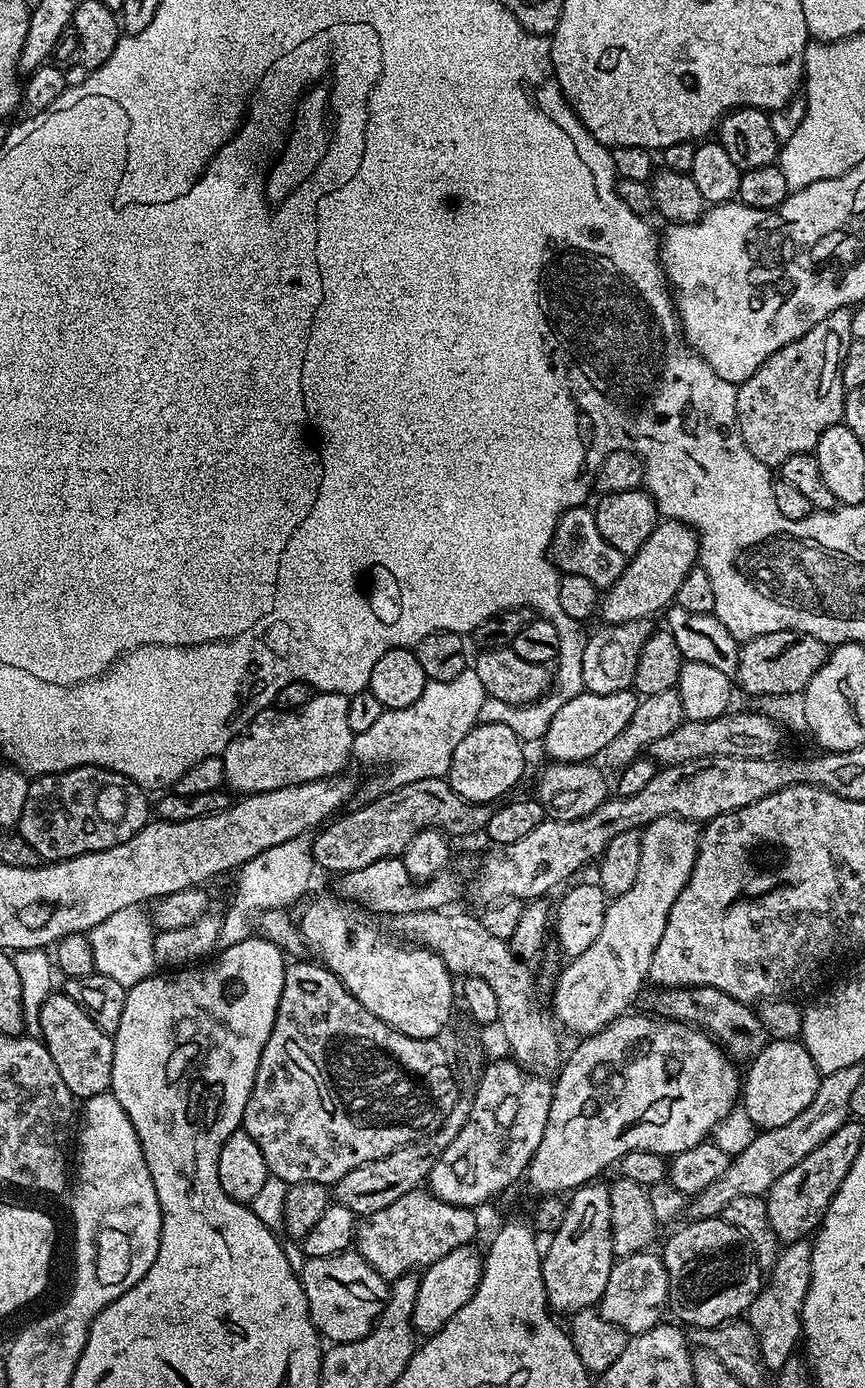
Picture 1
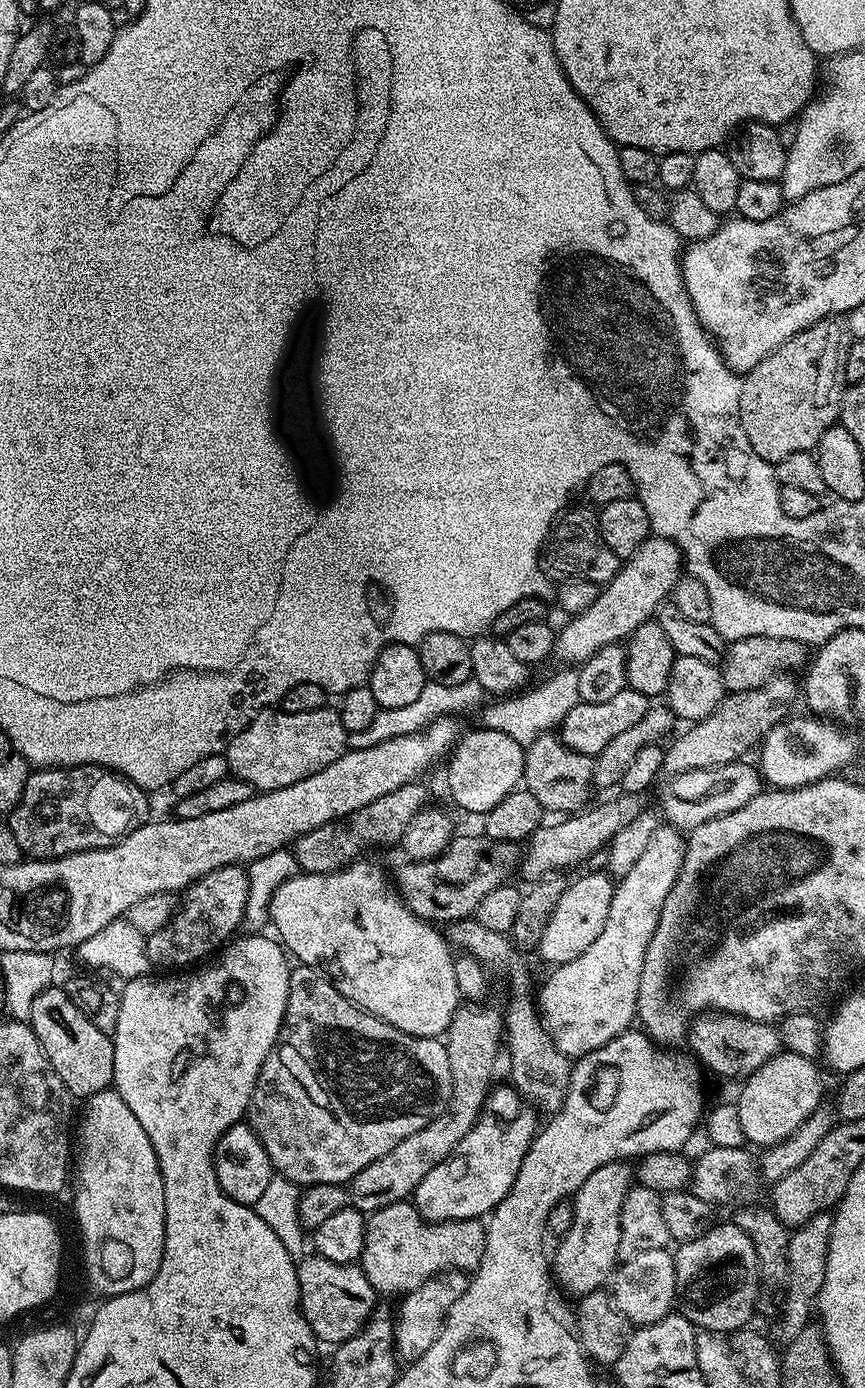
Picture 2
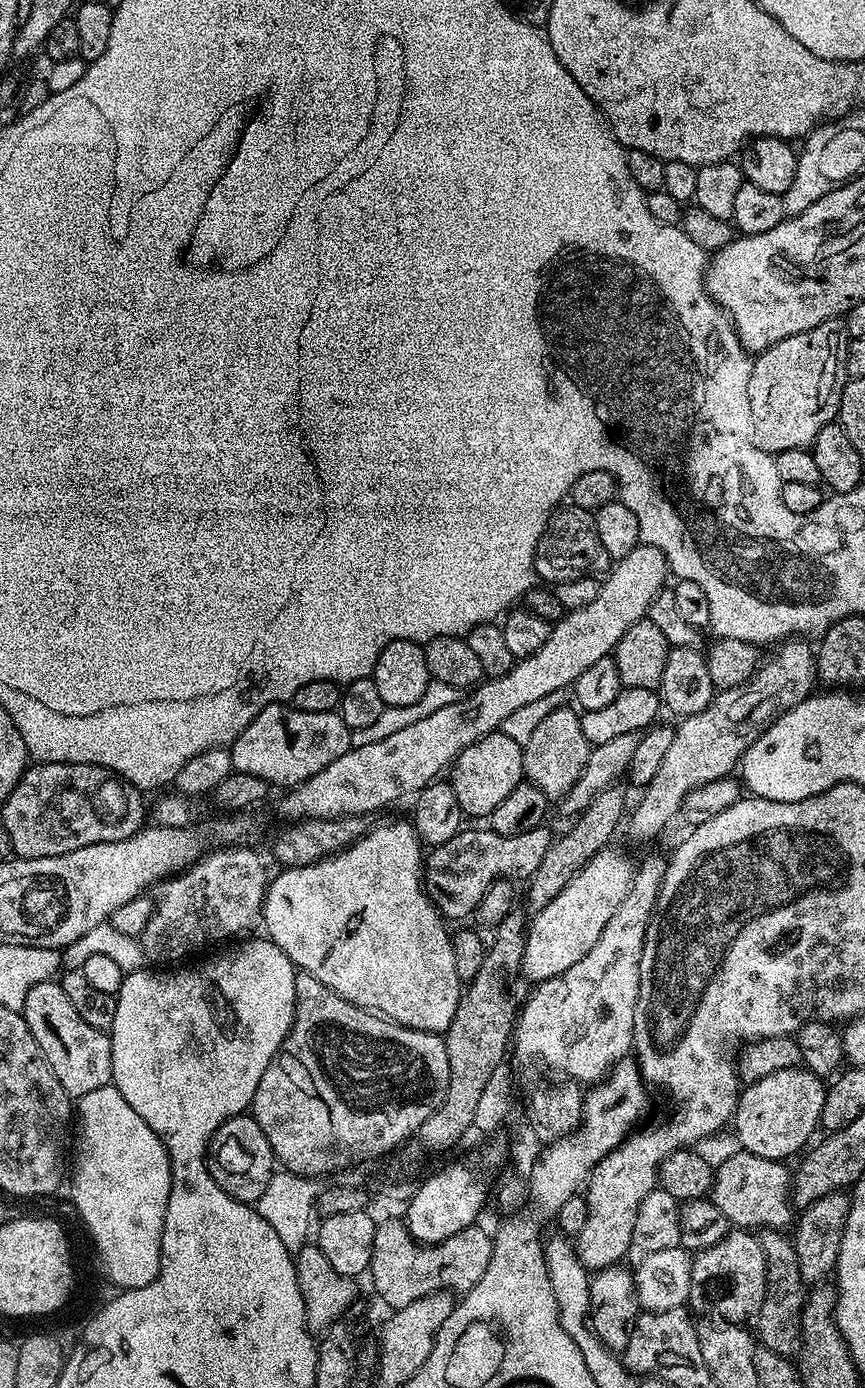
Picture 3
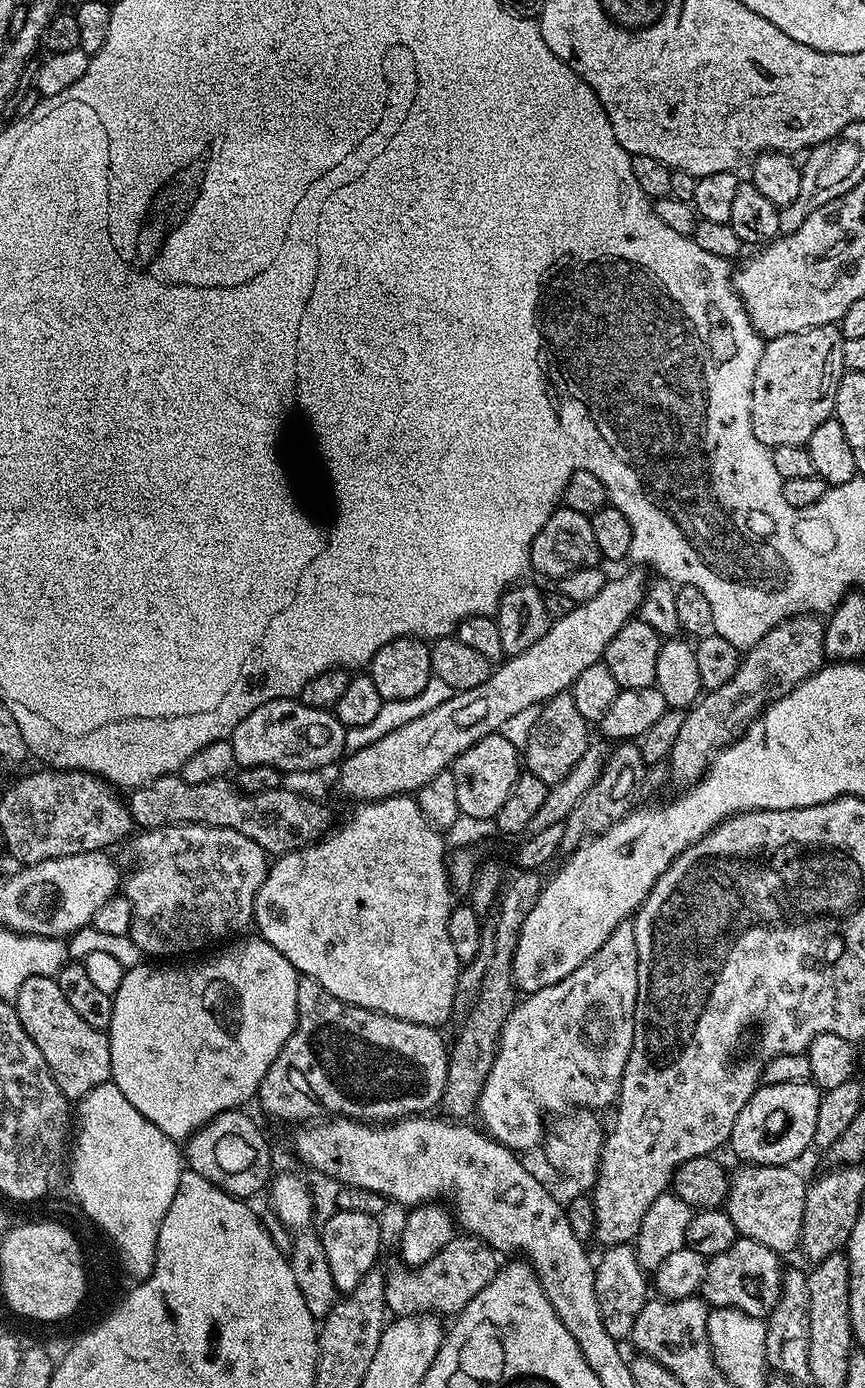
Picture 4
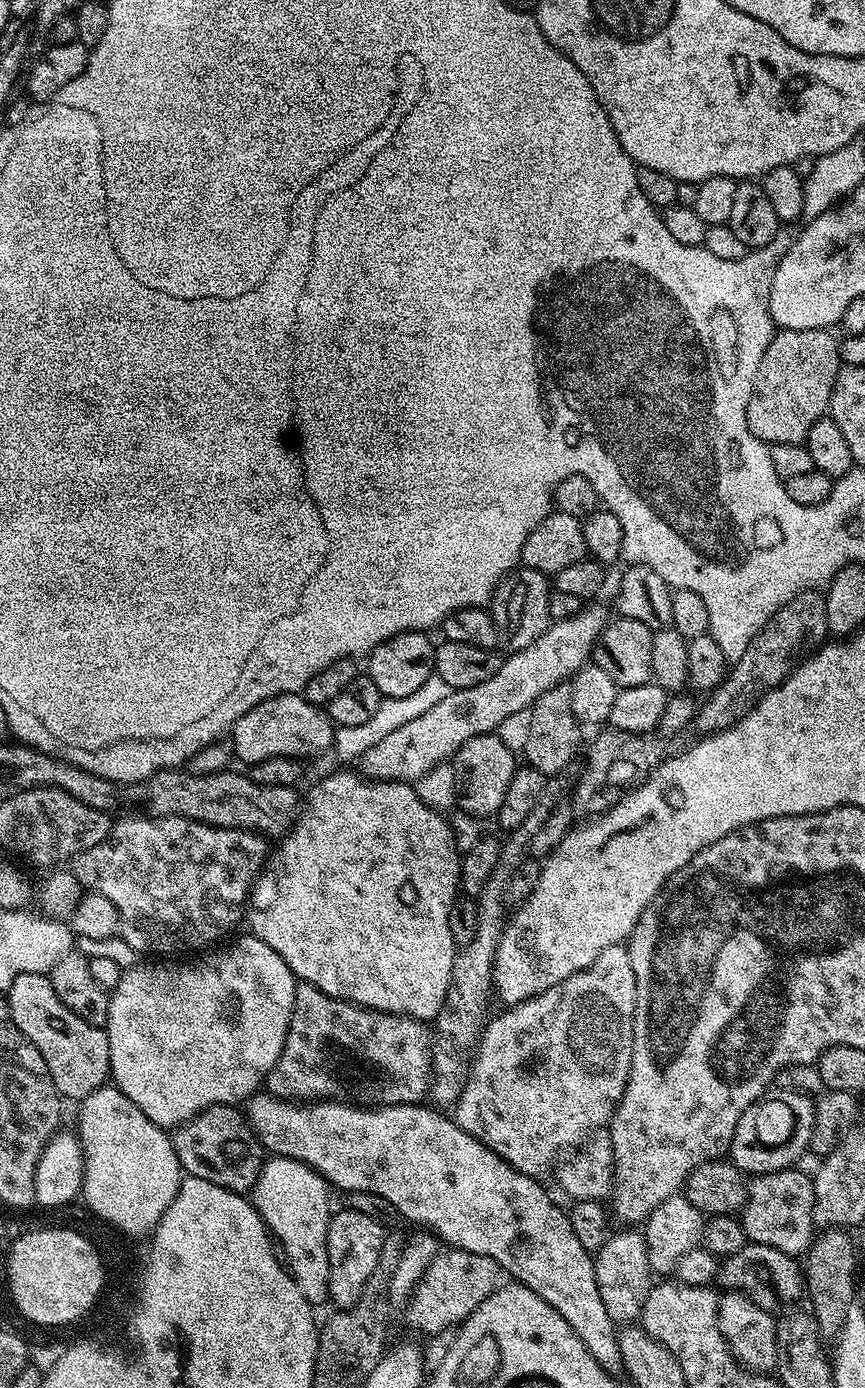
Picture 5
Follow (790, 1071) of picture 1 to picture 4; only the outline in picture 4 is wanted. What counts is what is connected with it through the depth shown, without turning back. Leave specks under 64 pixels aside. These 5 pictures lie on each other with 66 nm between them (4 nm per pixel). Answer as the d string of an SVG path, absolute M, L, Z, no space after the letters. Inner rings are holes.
M811 1082L764 1084L757 1088L734 1122L730 1149L737 1156L737 1161L745 1164L795 1165L795 1160L807 1148L813 1147L821 1095L821 1089Z

